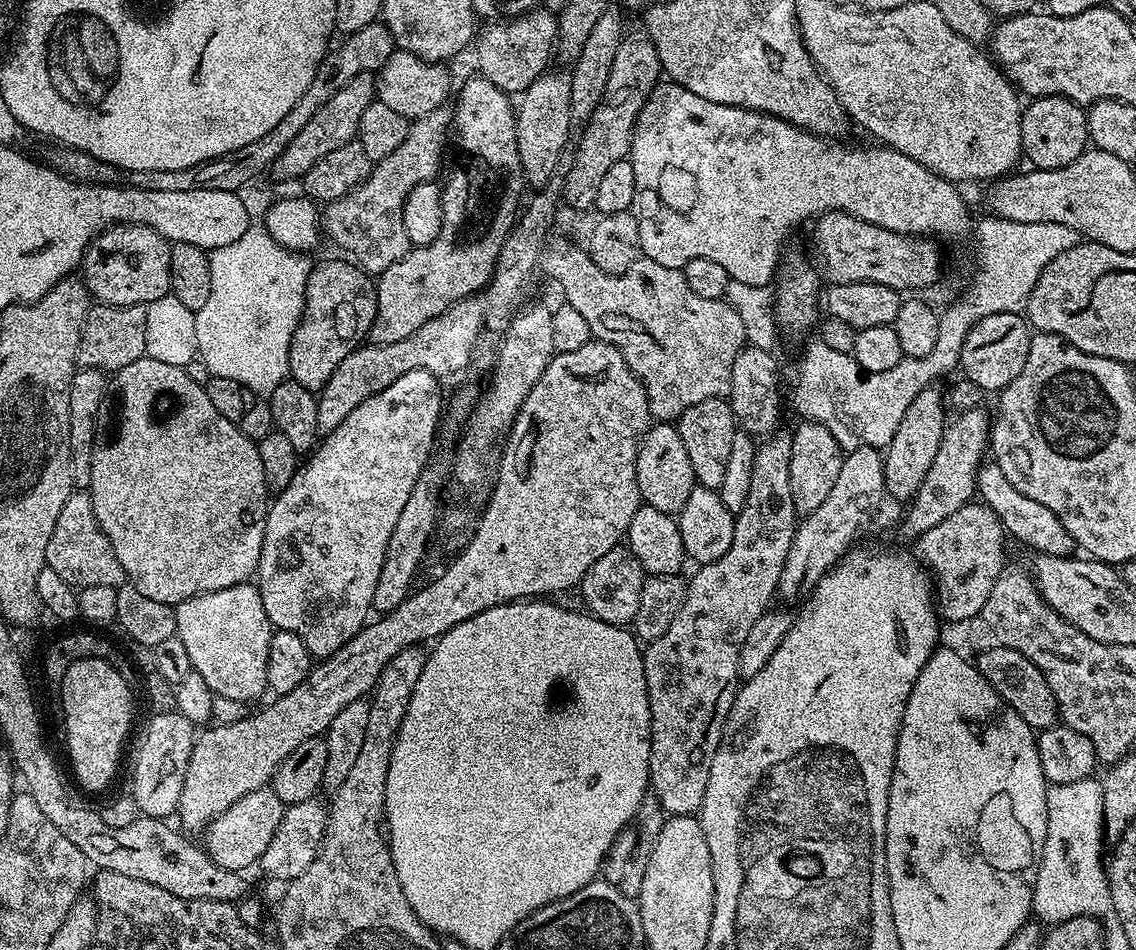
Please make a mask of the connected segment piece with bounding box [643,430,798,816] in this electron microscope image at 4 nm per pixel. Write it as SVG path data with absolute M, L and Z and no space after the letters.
M784 430L777 431L757 447L746 506L735 513L734 542L730 542L730 550L726 550L718 562L695 569L697 572L692 580L690 576L687 581L688 589L682 606L678 614L674 614L674 622L670 622L670 630L643 649L652 719L648 778L651 791L668 816L699 813L706 798L706 782L710 782L710 762L714 762L714 754L720 748L720 739L724 737L724 727L728 725L728 715L734 706L736 689L742 680L739 672L742 644L754 622L773 607L772 599L777 599L776 587L782 578L786 554L790 554L798 523L794 494L790 494L791 457L792 437Z

